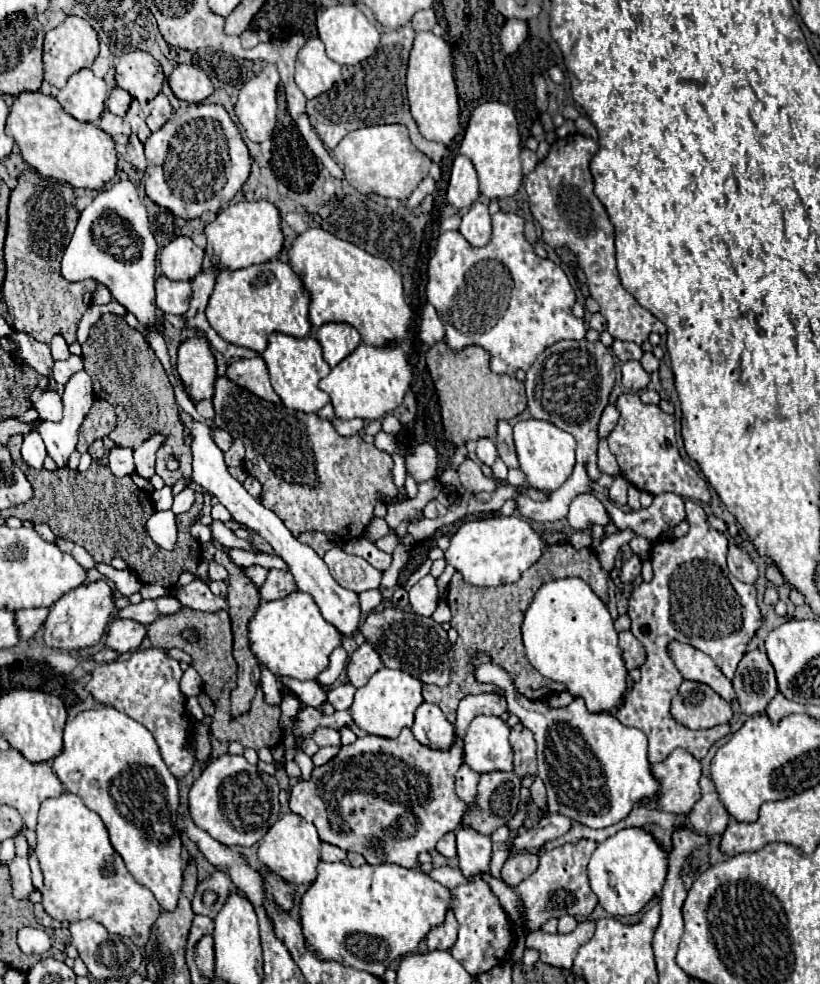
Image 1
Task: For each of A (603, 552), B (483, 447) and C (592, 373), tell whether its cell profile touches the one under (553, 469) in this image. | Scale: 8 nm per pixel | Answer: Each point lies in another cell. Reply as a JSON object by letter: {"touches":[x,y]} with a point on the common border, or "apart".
{"A":"apart","B":"apart","C":{"touches":[561,429]}}

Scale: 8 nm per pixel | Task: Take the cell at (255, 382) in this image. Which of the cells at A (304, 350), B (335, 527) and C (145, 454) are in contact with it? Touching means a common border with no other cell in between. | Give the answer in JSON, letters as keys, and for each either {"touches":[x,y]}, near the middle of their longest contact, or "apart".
{"A":{"touches":[270,379]},"B":{"touches":[251,392]},"C":"apart"}

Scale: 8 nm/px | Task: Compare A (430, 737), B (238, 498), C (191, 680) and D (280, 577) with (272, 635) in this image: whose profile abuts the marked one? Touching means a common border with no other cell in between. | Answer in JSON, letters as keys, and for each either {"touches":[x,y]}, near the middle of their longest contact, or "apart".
{"A":"apart","B":{"touches":[321,612]},"C":"apart","D":{"touches":[280,597]}}

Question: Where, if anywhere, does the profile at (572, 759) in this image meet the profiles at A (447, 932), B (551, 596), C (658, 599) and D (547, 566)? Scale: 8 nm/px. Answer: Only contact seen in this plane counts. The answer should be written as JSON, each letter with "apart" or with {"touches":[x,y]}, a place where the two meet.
{"A":"apart","B":{"touches":[589,710]},"C":{"touches":[637,729]},"D":{"touches":[504,668]}}

